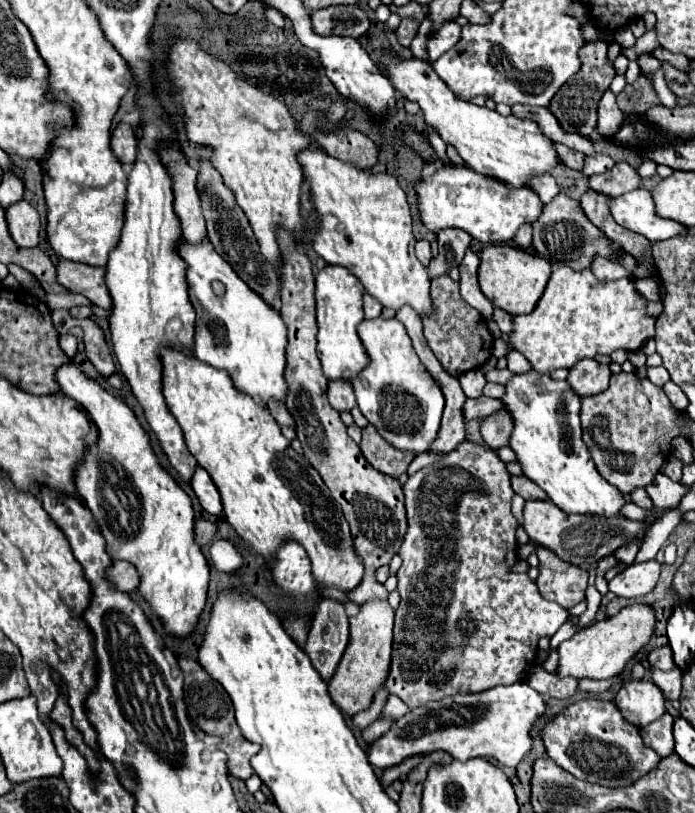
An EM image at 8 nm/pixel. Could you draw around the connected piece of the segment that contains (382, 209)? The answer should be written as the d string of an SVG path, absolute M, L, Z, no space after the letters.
M302 149L300 153L298 153L298 163L300 163L300 167L302 167L302 171L304 171L304 179L310 183L310 193L312 193L312 199L314 199L314 203L316 203L316 213L318 213L318 225L316 225L316 229L314 229L314 235L312 235L312 247L314 247L314 251L326 261L326 263L330 263L330 265L342 265L342 267L346 267L348 271L352 271L354 275L358 275L358 279L362 281L362 285L364 285L364 289L366 289L366 293L370 293L370 295L374 295L384 307L392 307L392 309L400 309L402 305L410 305L420 317L426 317L426 315L430 315L430 311L432 311L432 307L430 307L430 279L428 279L428 273L426 273L426 269L424 269L424 265L416 259L416 255L412 253L412 217L410 217L410 205L408 205L408 201L406 201L406 195L404 195L404 191L402 191L402 187L398 185L398 181L392 177L392 175L386 175L386 173L378 173L378 175L374 175L374 173L370 173L370 171L362 171L362 169L358 169L358 167L352 167L352 163L344 163L344 161L338 161L338 159L332 159L330 155L326 155L322 149Z

